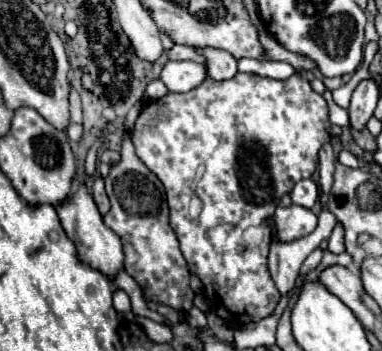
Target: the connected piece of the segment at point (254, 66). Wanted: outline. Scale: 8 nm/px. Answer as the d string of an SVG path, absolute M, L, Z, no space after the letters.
M251 58L239 60L239 70L273 80L287 80L289 76L295 74L295 68L287 62L265 62L265 60L251 60Z

